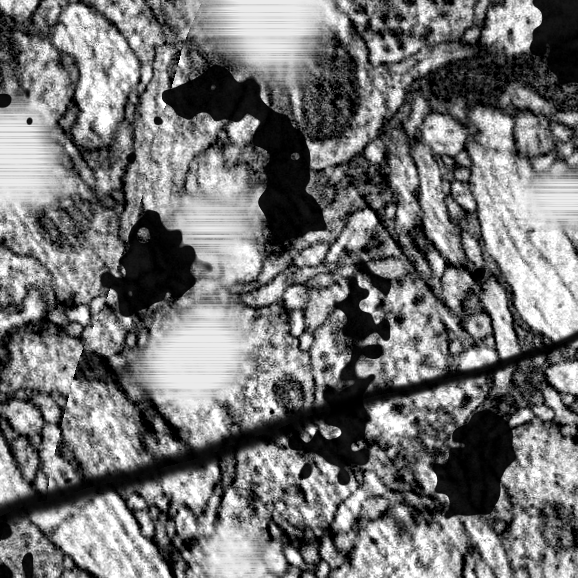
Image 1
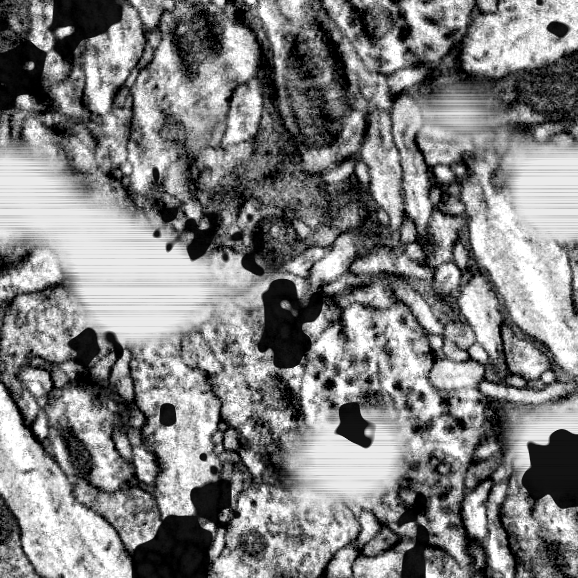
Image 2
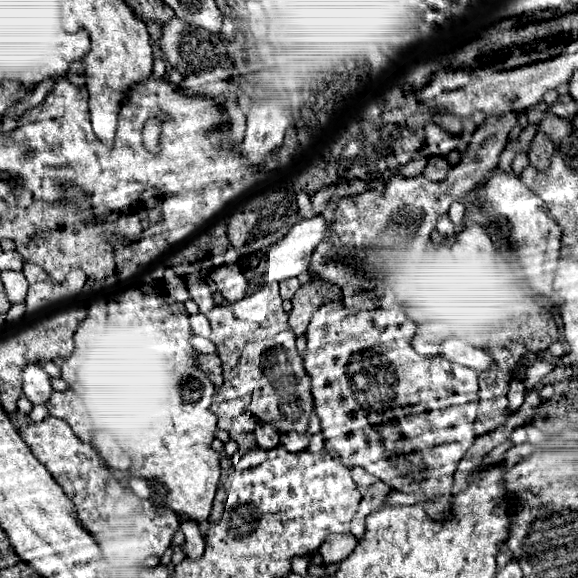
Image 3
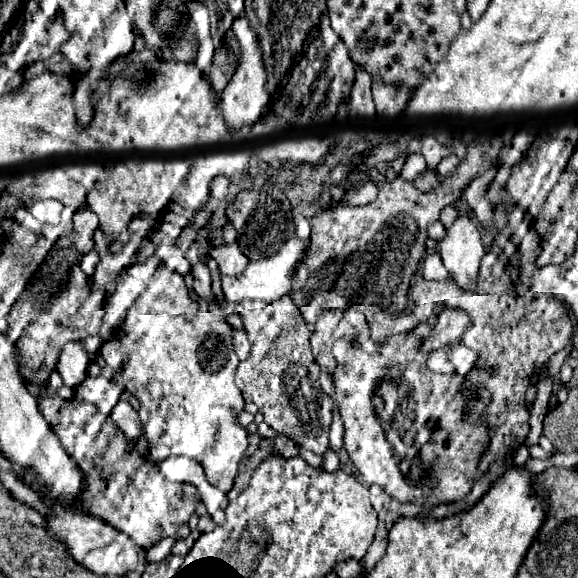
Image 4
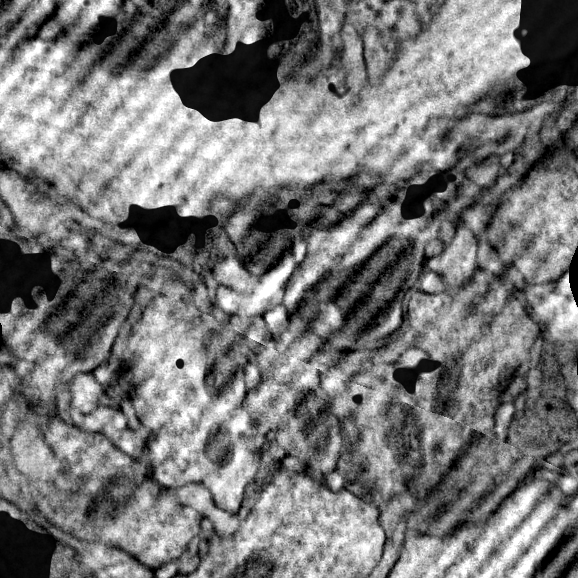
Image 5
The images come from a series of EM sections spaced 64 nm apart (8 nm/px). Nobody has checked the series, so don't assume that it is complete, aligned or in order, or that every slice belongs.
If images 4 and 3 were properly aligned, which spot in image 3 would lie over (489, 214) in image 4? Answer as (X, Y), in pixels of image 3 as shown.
(501, 210)

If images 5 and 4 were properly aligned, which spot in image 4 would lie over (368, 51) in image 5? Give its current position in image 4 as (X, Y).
(377, 86)

